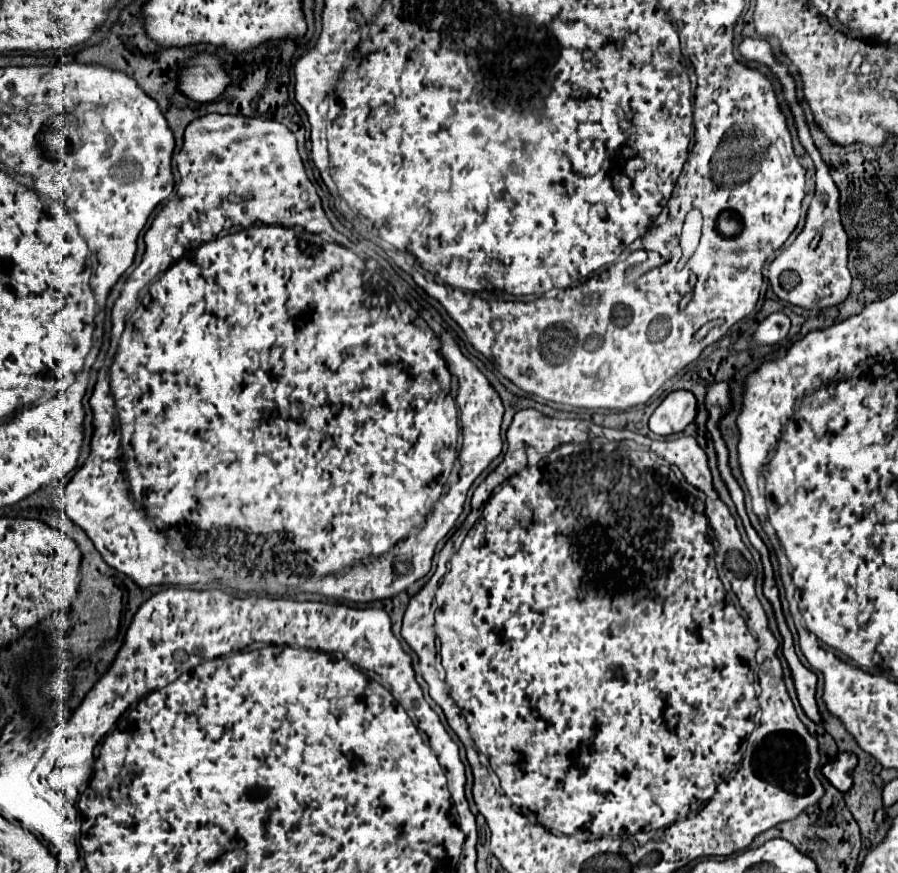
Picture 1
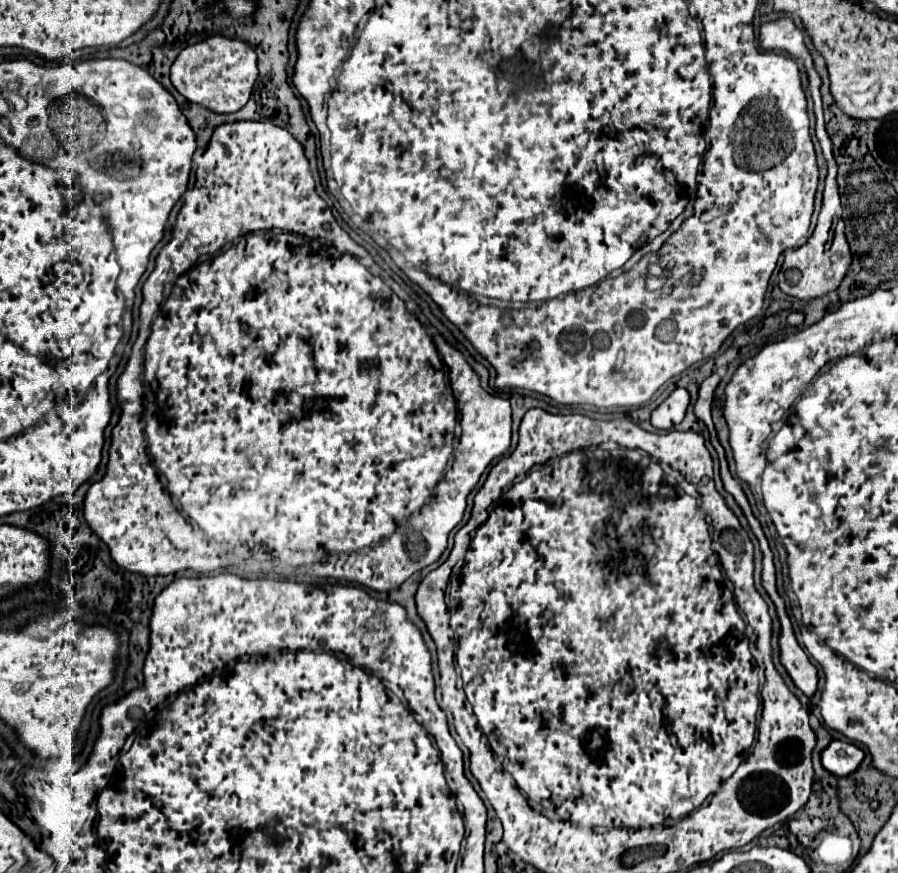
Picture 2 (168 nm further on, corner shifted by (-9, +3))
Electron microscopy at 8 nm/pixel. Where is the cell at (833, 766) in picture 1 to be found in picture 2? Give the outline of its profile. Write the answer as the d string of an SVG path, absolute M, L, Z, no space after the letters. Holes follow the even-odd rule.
M834 740L822 752L822 766L830 774L834 774L838 778L846 778L846 776L850 776L860 766L862 758L864 758L864 752L856 744Z

